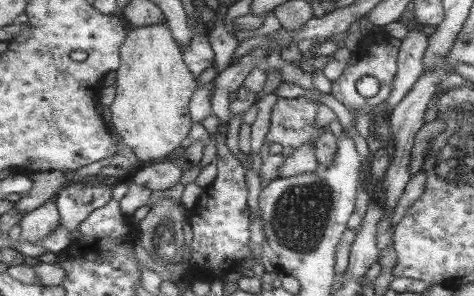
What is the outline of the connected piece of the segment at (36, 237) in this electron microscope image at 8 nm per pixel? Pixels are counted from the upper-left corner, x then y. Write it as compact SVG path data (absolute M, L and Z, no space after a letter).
M55 199L49 200L39 209L25 214L20 223L21 238L31 244L39 244L45 237L55 233L61 223L58 202Z

